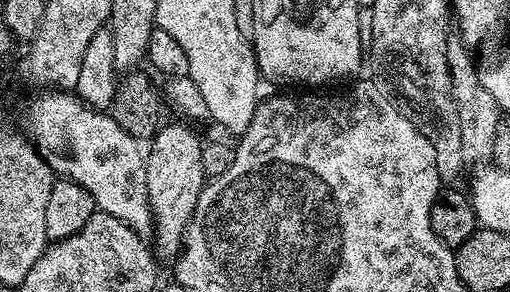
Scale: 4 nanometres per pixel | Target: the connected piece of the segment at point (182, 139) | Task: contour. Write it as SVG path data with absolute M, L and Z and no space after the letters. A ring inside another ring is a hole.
M176 120L173 126L161 125L152 135L147 147L144 167L148 202L152 205L154 223L154 250L161 259L175 259L184 245L184 232L198 204L206 175L202 164L202 139L183 121Z

